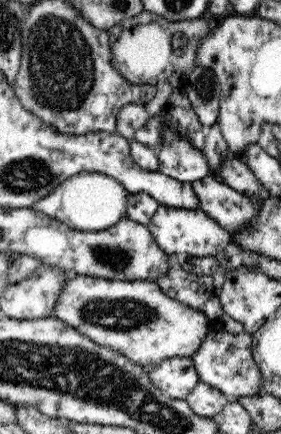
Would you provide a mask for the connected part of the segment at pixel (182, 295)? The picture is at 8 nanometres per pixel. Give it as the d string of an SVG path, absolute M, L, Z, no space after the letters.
M170 255L170 265L170 271L156 280L161 291L188 307L201 309L204 302L214 296L213 277L186 272L176 255Z

